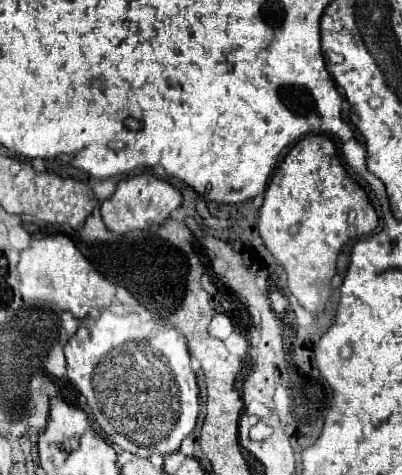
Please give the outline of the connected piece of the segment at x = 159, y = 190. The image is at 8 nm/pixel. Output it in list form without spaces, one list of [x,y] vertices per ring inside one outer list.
[[[141,173],[129,179],[123,179],[115,193],[101,203],[101,217],[103,223],[107,225],[109,231],[113,233],[127,233],[127,231],[137,231],[137,229],[147,229],[151,225],[161,225],[173,209],[177,209],[183,201],[183,195],[177,187],[173,187],[169,181],[157,179],[155,175]]]

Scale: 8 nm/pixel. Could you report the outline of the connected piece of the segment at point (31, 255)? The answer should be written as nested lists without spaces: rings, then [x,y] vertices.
[[[63,233],[33,239],[31,247],[21,253],[19,271],[23,273],[21,293],[25,297],[51,301],[61,311],[73,313],[77,319],[85,319],[91,311],[105,309],[115,301],[115,285],[99,275],[81,255],[75,243]]]

